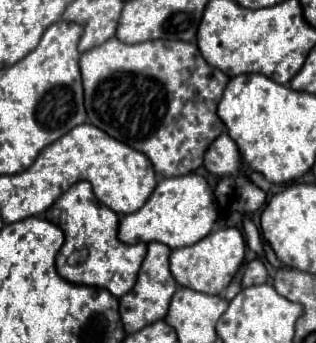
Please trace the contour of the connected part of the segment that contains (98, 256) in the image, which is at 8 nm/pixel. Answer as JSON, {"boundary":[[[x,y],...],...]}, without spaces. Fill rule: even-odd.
{"boundary":[[[80,181],[72,185],[56,203],[54,207],[58,209],[58,227],[64,232],[66,241],[56,257],[56,269],[62,279],[74,283],[74,285],[86,285],[86,287],[98,287],[98,289],[108,289],[114,297],[122,297],[128,293],[134,283],[136,275],[140,269],[140,263],[146,255],[146,245],[124,245],[118,241],[118,215],[102,205],[94,193],[88,181]],[[88,249],[88,257],[78,263],[78,265],[68,265],[68,255],[72,251],[82,251]]]}

